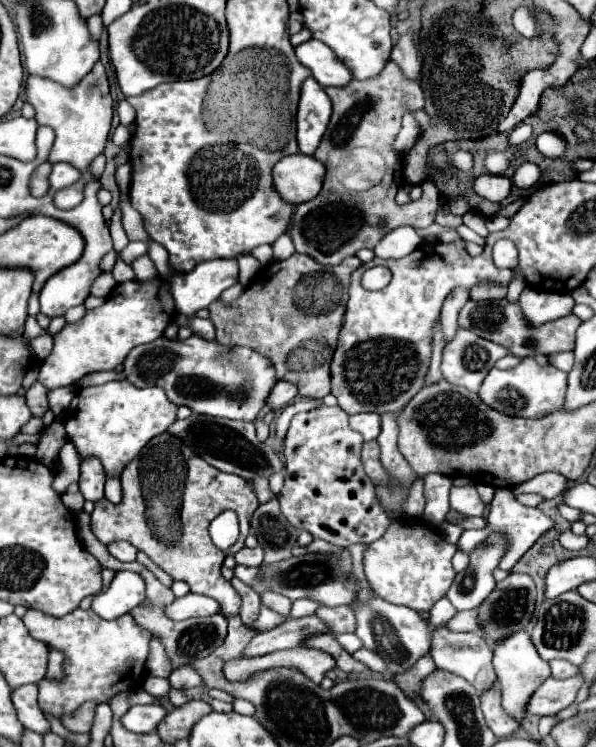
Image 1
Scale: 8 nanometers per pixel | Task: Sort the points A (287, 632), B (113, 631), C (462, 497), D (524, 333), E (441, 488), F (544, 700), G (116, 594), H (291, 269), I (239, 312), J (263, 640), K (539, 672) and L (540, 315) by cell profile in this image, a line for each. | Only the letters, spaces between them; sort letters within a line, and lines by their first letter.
A J
B
C
D
E
F
G
H I
K
L

